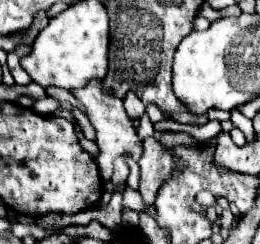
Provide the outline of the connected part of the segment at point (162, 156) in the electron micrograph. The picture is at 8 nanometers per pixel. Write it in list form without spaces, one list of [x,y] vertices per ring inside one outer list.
[[[155,138],[143,140],[143,156],[139,160],[139,166],[141,166],[139,192],[147,204],[155,202],[159,184],[175,174],[177,164],[179,160],[175,160],[171,152],[163,150],[159,140]]]

